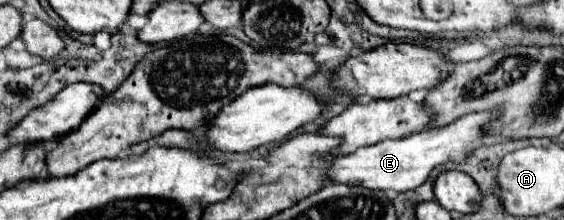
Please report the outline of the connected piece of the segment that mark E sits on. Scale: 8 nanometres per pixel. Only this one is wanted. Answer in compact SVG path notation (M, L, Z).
M469 113L445 127L425 129L421 133L407 135L403 139L389 139L369 147L361 147L351 155L333 159L327 177L333 183L343 183L349 187L367 187L367 189L381 189L381 191L409 191L419 187L429 173L445 163L445 161L465 161L465 157L479 145L483 139L481 127L491 119L487 113Z

